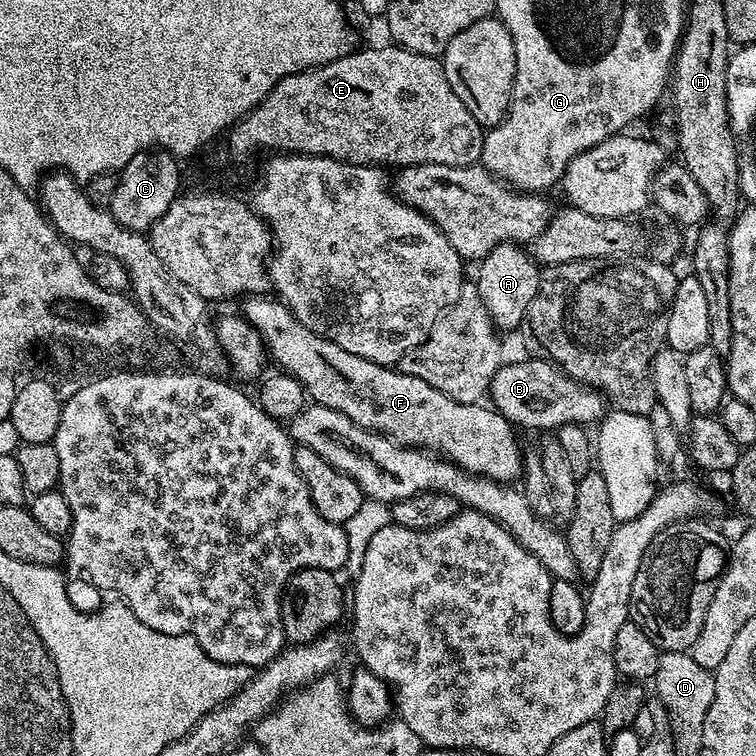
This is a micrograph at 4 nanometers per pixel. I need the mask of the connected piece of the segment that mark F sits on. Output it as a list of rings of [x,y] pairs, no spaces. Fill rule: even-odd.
[[[264,294],[249,295],[243,301],[242,315],[260,332],[267,355],[271,359],[273,356],[283,371],[298,378],[315,403],[344,412],[360,428],[381,432],[399,444],[435,452],[475,476],[501,482],[521,479],[524,452],[516,437],[517,429],[495,407],[484,402],[454,402],[422,378],[358,358],[358,354],[350,354],[350,350],[342,350],[342,346],[307,329],[285,303],[268,298]]]

